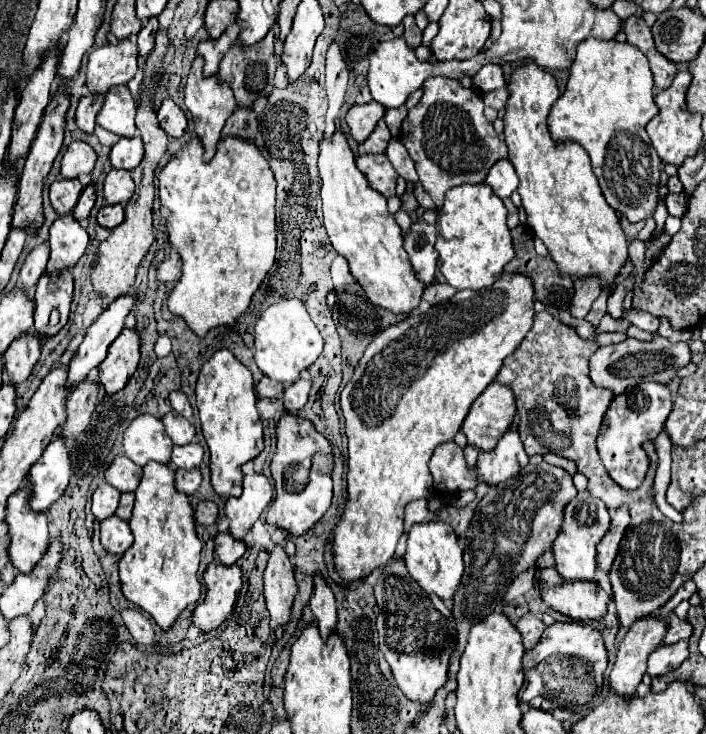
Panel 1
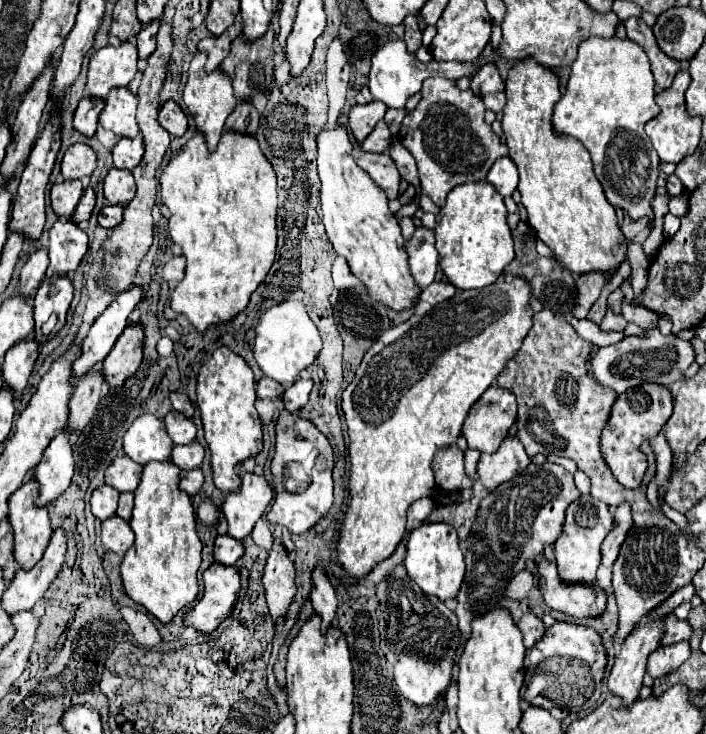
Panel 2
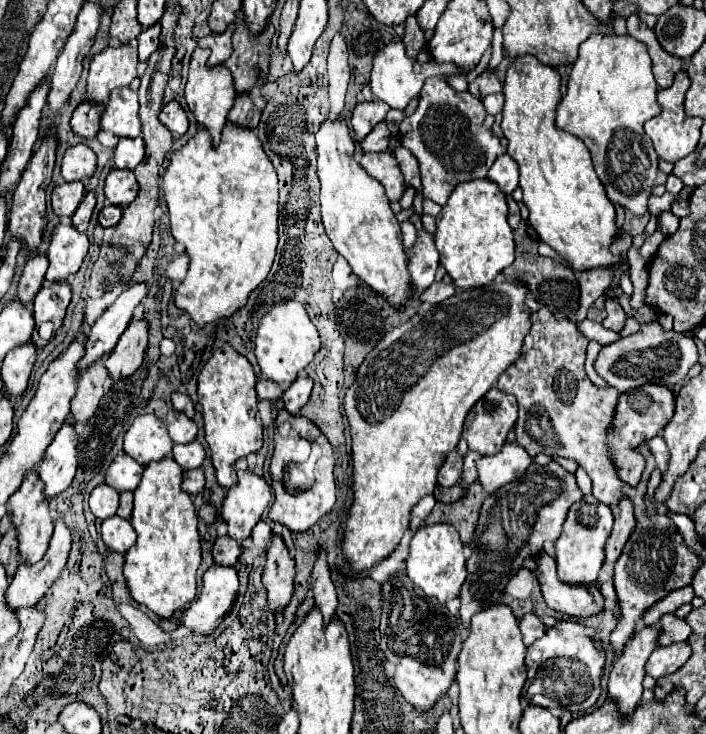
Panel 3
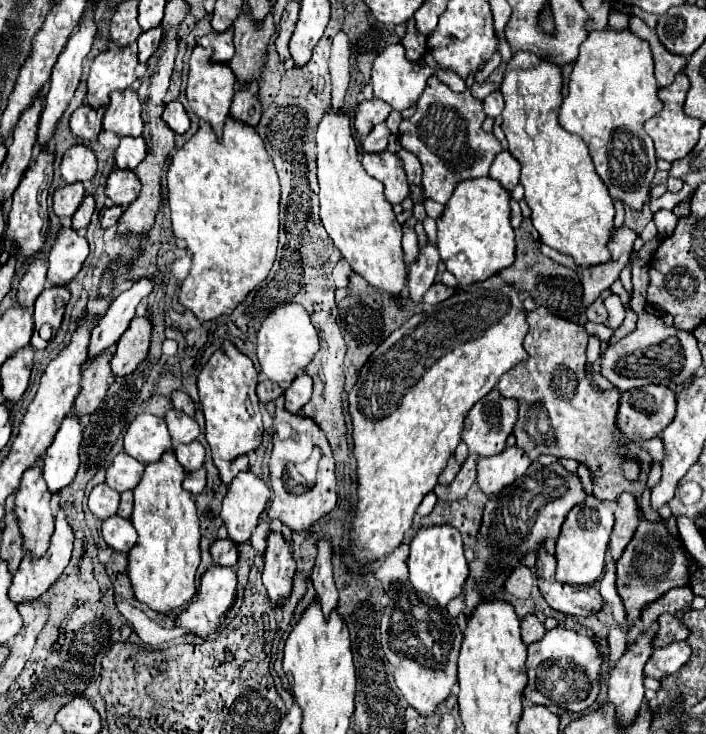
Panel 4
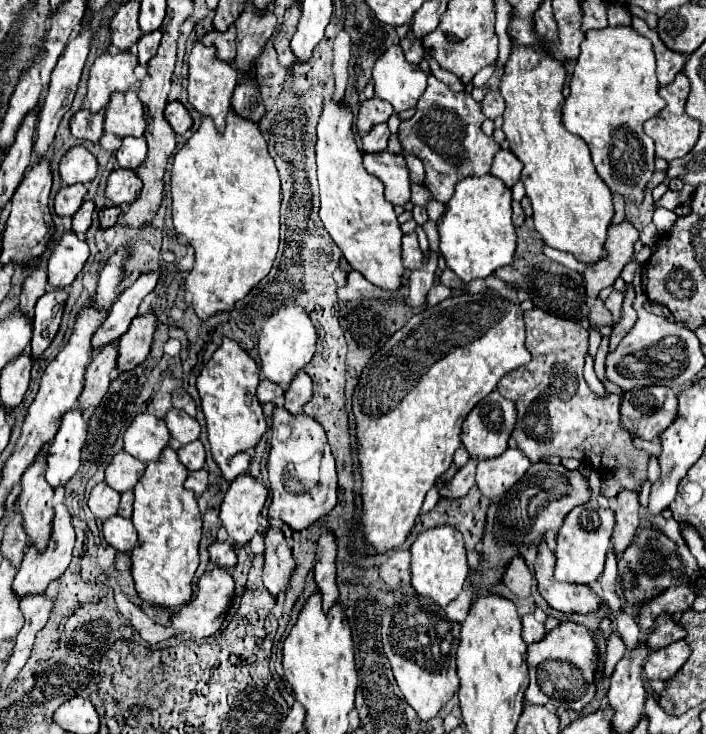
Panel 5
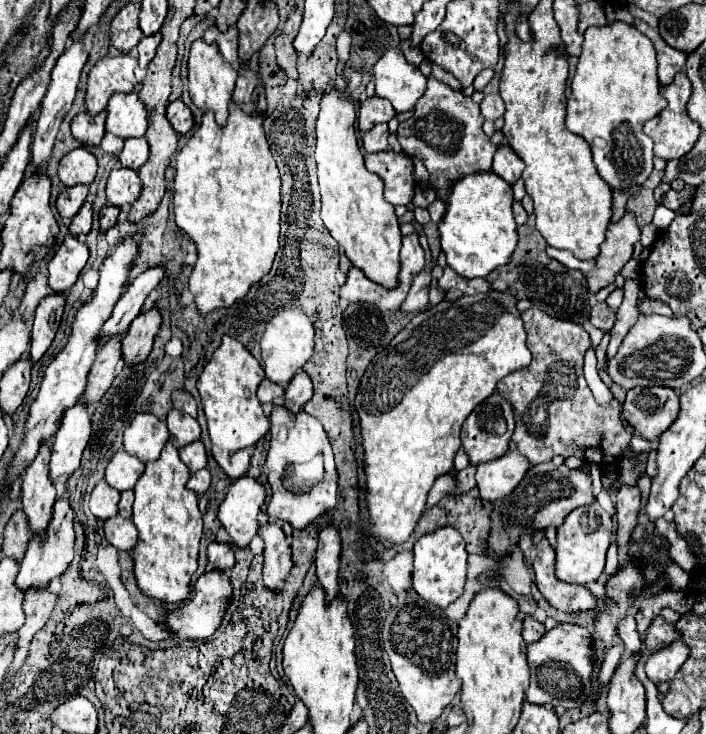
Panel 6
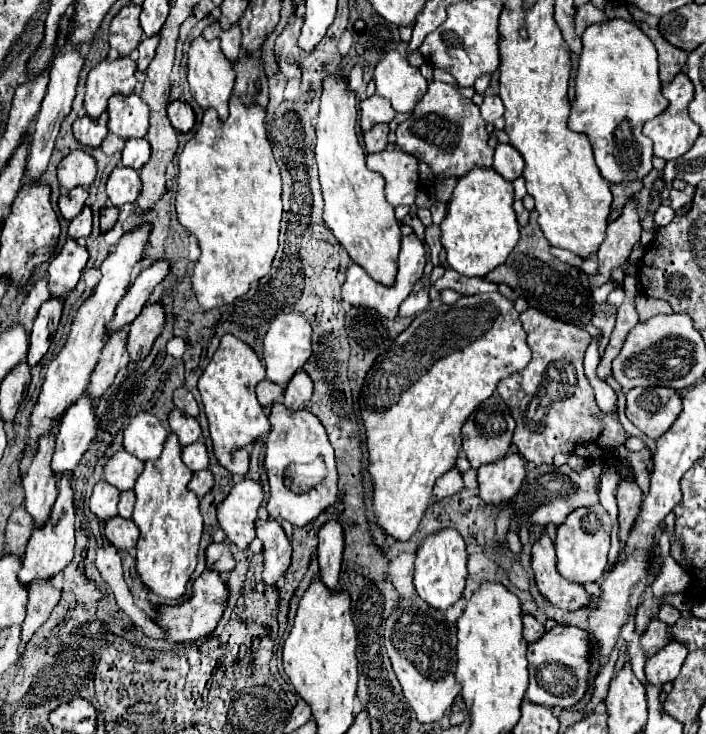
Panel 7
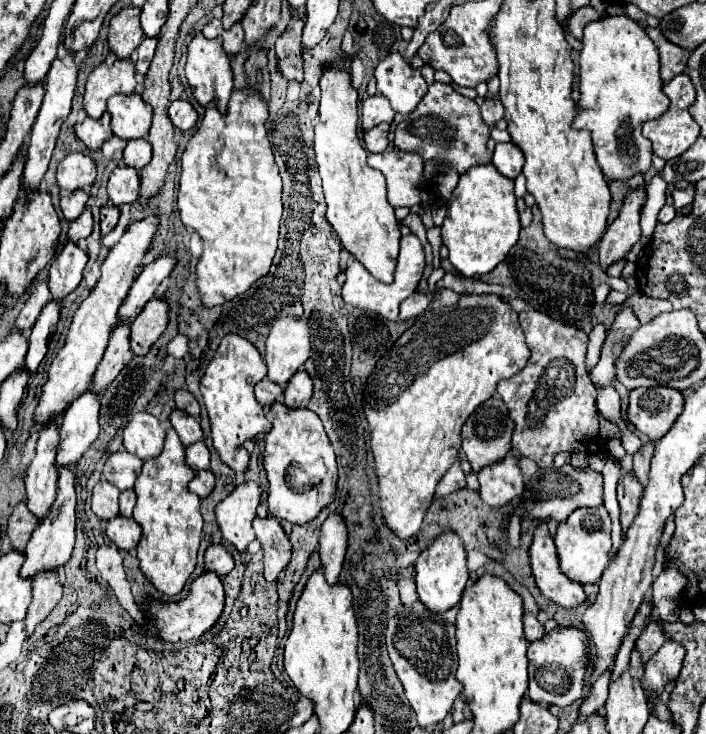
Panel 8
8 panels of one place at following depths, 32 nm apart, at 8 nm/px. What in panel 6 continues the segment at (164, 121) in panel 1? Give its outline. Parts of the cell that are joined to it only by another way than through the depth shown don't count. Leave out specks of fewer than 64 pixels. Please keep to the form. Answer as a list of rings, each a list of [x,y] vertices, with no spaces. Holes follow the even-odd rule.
[[[174,100],[174,102],[168,104],[168,108],[166,108],[166,118],[168,118],[168,122],[172,124],[172,128],[174,128],[178,134],[186,134],[186,132],[194,126],[192,112],[190,112],[190,108],[188,108],[182,100]]]

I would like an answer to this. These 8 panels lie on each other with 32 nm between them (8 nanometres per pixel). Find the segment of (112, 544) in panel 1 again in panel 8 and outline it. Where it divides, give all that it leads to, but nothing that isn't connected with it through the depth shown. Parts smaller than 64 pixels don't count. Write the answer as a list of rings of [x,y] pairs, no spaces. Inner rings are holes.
[[[116,516],[106,524],[106,536],[120,548],[120,550],[134,550],[140,540],[140,526],[132,518]]]

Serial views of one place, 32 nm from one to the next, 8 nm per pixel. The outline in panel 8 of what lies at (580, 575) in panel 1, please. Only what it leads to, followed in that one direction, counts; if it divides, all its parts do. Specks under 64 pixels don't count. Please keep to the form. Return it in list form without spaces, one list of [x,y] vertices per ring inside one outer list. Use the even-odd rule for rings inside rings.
[[[578,508],[574,510],[556,532],[556,552],[560,560],[560,572],[578,584],[598,582],[604,568],[610,562],[610,516],[600,508]]]

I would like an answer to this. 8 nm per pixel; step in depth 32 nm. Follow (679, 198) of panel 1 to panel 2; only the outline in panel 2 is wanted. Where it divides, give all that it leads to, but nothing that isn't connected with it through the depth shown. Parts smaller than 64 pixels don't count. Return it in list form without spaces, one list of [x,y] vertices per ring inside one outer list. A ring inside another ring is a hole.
[[[686,194],[670,196],[668,208],[670,208],[670,214],[674,214],[674,216],[684,216],[684,214],[688,212],[688,198],[686,198]]]

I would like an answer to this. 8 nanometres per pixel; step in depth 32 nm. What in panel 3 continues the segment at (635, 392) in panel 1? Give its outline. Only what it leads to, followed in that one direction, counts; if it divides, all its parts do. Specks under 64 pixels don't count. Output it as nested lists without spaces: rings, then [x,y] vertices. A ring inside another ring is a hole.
[[[644,384],[640,388],[620,394],[612,424],[606,432],[606,446],[608,446],[608,456],[616,468],[616,474],[624,484],[636,486],[640,482],[640,476],[644,472],[644,460],[634,460],[634,450],[644,440],[654,438],[664,428],[664,424],[668,424],[674,412],[672,400],[674,400],[672,390],[662,384]]]

